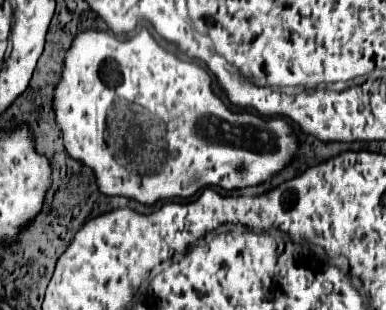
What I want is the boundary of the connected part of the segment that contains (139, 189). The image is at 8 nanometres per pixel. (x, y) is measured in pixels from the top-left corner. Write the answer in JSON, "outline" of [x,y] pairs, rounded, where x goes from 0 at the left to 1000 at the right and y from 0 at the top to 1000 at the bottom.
{"outline":[[[246,94],[194,113],[168,184],[168,229],[142,281],[137,345],[174,494],[246,552],[256,616],[324,629],[381,661],[412,642],[495,635],[531,603],[624,610],[681,590],[728,552],[769,494],[769,448],[733,384],[681,384],[661,365],[604,358],[578,339],[547,300],[541,235],[427,165],[381,94],[329,126]]]}

